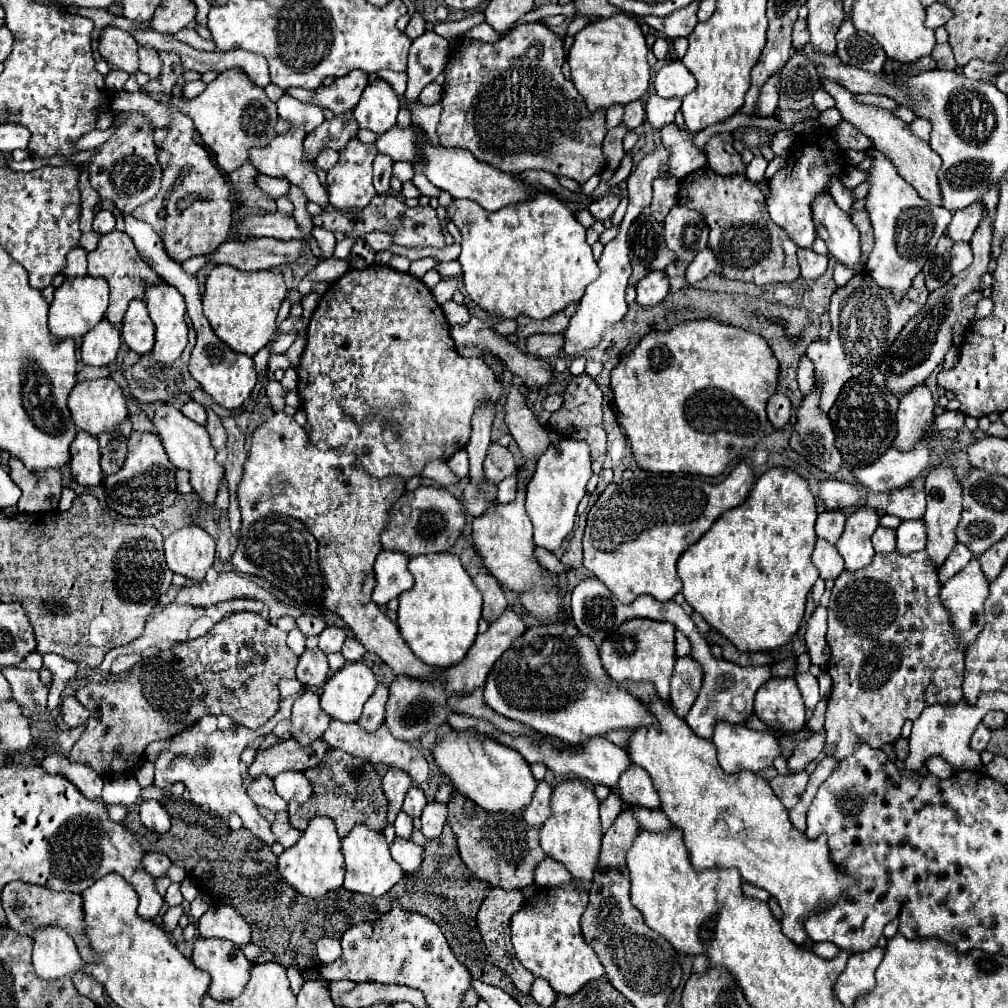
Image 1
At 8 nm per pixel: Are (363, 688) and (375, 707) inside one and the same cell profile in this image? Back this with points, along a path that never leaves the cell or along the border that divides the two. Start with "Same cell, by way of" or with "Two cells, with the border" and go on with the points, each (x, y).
Two cells, with the border (357, 722), (361, 718), (365, 703), (369, 700), (369, 697), (373, 695), (373, 691), (376, 689), (376, 686), (380, 683)

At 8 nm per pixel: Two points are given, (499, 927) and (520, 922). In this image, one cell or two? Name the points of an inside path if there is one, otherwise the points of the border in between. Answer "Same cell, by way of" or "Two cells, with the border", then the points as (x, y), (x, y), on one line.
Two cells, with the border (527, 901), (523, 908), (519, 909), (519, 912), (511, 917), (510, 940), (517, 959), (536, 977)

